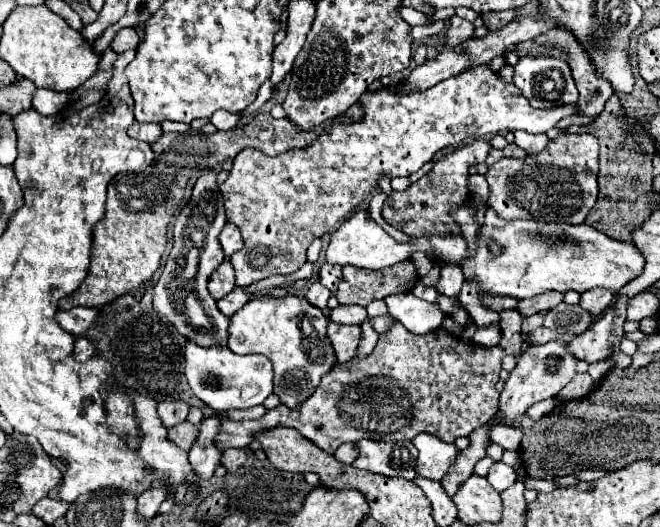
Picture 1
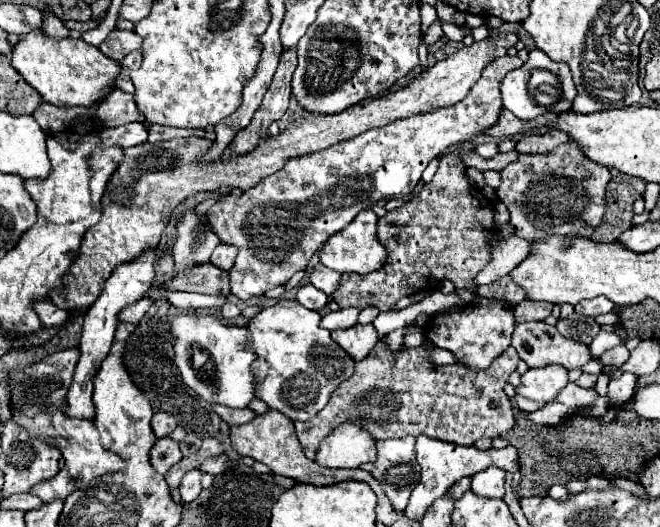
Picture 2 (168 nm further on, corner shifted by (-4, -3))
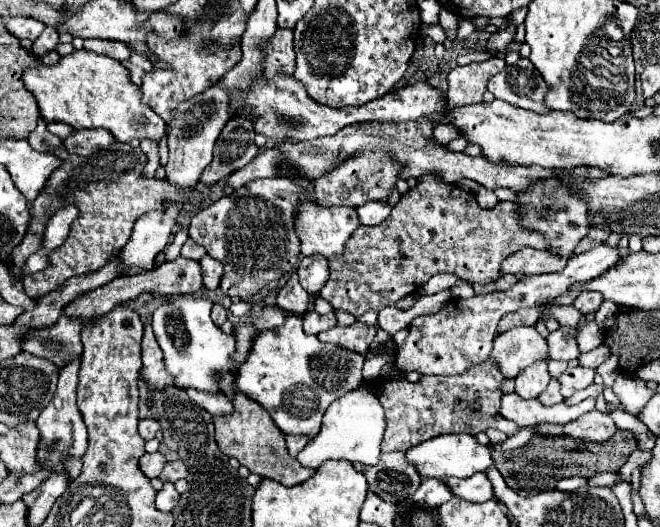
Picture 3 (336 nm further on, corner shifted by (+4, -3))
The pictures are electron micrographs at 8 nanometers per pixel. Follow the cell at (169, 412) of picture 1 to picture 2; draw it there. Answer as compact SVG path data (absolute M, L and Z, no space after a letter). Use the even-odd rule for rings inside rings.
M156 412L154 418L152 418L152 430L158 438L164 438L164 436L172 434L176 426L178 426L176 416L172 416L168 412Z

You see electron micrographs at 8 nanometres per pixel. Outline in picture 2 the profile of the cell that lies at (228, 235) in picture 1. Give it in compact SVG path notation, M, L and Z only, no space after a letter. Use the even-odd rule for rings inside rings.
M218 244L210 262L222 270L230 270L234 266L236 256L238 256L238 248L234 248L232 244Z

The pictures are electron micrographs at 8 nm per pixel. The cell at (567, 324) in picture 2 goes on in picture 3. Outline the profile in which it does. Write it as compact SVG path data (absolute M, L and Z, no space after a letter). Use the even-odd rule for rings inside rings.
M558 328L556 332L550 332L550 336L548 336L548 356L552 360L564 360L564 362L578 358L580 350L576 346L574 334L576 334L576 328L572 328L572 330Z

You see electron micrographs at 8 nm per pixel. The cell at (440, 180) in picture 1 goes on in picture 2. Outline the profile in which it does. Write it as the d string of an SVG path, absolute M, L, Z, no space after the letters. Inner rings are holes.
M444 154L432 182L424 184L418 196L378 220L378 236L386 248L390 248L388 264L368 276L343 273L332 298L340 308L354 306L362 310L376 306L390 310L404 296L424 292L426 288L434 290L436 282L442 278L452 280L458 290L470 290L476 274L490 260L488 244L496 232L512 234L512 228L510 224L500 230L494 228L492 202L486 202L480 190L468 182L466 164L460 154Z

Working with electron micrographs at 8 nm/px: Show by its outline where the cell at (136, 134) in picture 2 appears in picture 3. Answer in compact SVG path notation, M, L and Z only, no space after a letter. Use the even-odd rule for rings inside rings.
M96 128L96 130L74 130L62 144L68 154L78 154L78 156L88 156L98 152L100 148L108 148L112 144L112 134Z

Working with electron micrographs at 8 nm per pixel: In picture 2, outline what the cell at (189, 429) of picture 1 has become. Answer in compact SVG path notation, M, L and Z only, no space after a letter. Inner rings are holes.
M170 436L160 438L152 450L150 450L150 462L154 466L156 472L166 474L168 468L172 468L176 462L182 460L182 452L180 452L180 444L176 440L172 440Z

